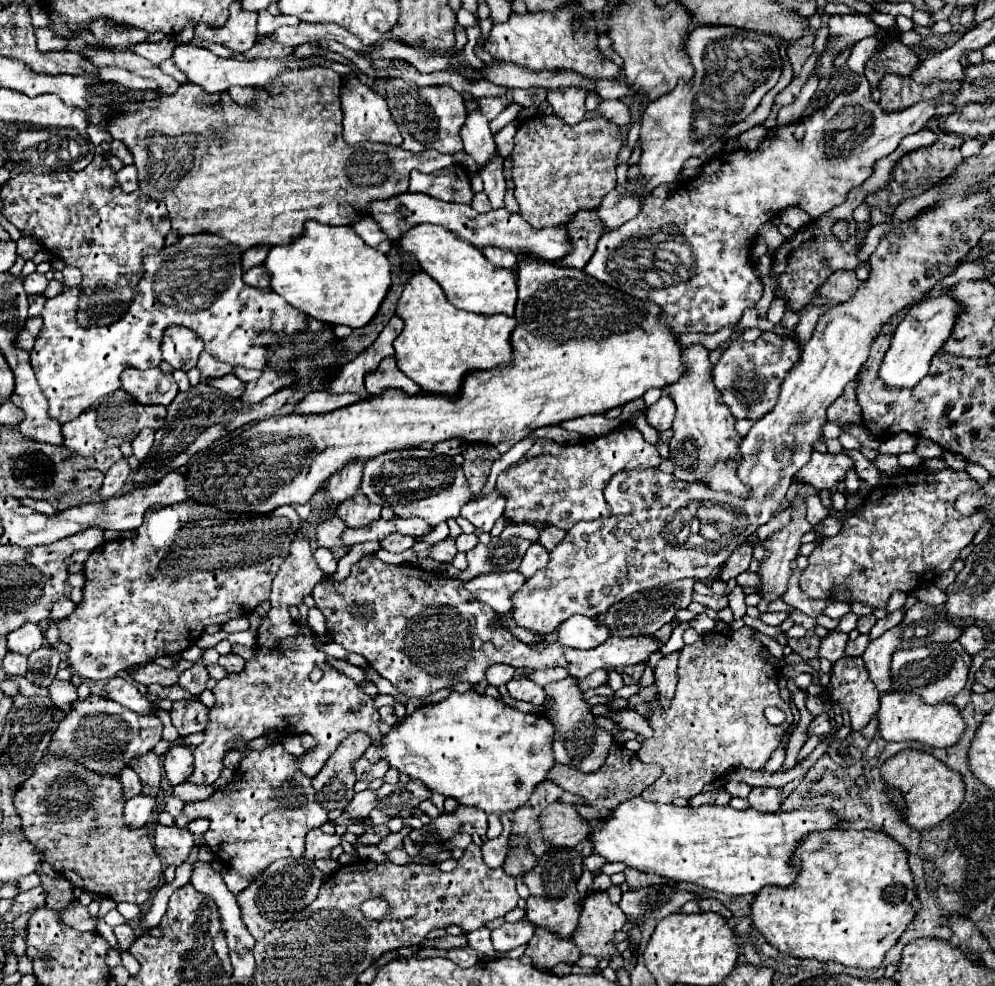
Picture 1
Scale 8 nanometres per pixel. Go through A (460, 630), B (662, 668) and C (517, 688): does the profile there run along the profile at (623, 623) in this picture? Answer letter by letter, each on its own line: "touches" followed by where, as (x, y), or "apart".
A: touches (632, 636)
B: apart
C: apart

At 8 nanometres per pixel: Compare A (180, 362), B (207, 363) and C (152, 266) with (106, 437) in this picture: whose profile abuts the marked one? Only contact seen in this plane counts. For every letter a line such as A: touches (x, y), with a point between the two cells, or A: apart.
A: apart
B: apart
C: touches (80, 414)

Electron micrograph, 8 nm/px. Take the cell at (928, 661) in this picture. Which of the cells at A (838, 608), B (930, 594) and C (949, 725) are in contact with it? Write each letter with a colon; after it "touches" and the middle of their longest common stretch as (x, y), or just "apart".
A: apart
B: apart
C: touches (920, 697)

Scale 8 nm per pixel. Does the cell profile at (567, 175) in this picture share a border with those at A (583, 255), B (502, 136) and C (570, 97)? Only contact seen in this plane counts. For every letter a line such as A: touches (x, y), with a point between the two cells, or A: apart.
A: touches (578, 212)
B: touches (514, 139)
C: touches (566, 122)

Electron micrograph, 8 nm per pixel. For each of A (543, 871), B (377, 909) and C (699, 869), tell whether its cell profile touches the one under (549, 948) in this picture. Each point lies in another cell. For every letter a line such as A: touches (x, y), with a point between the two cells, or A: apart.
A: touches (553, 933)
B: apart
C: apart

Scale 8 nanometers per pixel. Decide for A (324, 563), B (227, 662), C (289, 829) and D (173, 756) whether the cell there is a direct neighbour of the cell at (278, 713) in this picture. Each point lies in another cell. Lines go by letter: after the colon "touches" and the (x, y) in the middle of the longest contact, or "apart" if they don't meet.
A: apart
B: touches (238, 672)
C: touches (301, 770)
D: touches (193, 765)

